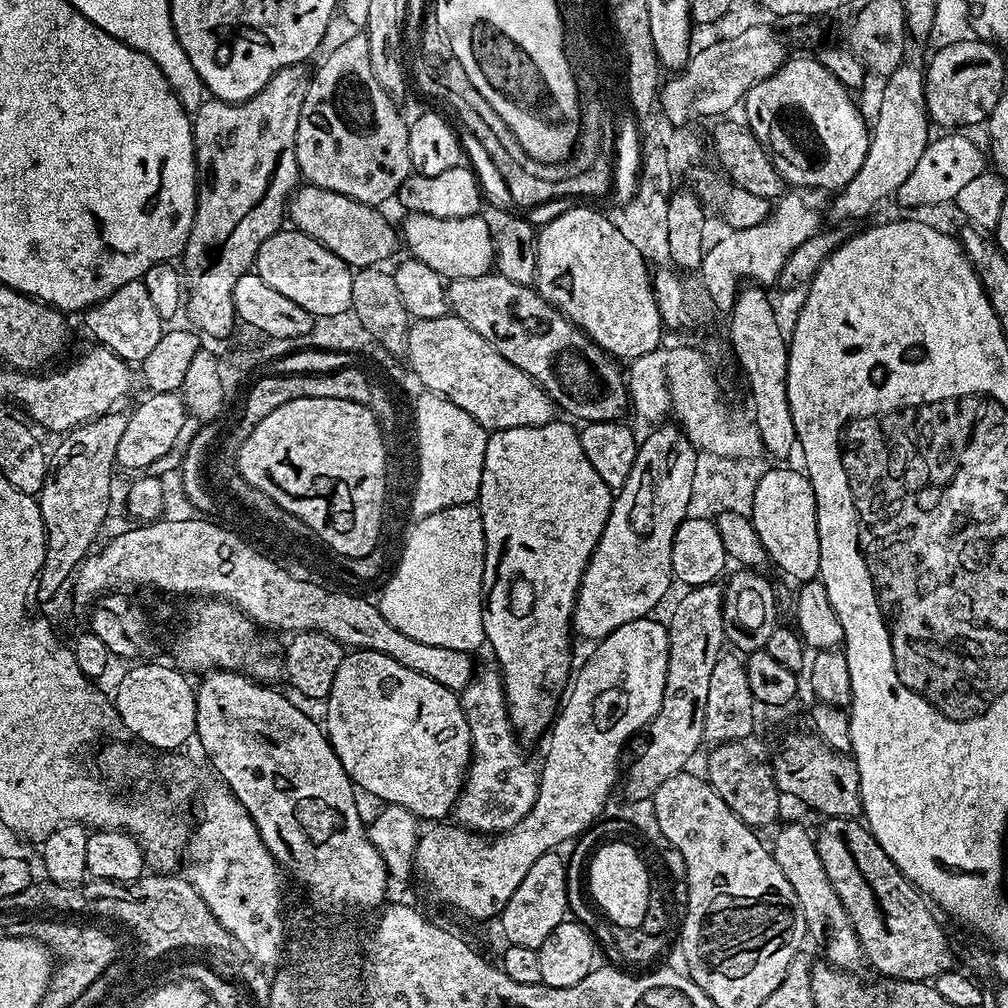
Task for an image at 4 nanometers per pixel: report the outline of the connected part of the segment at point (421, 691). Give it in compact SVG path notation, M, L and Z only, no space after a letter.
M352 650L345 655L341 665L338 666L338 672L334 675L333 685L326 699L326 705L328 705L328 724L326 723L327 738L332 744L334 754L338 754L338 762L342 762L346 774L352 777L353 785L361 793L369 792L370 795L384 800L380 802L383 802L385 805L397 804L398 806L402 806L406 810L410 810L413 816L419 818L421 821L443 821L447 817L444 815L447 812L449 815L455 809L460 787L464 785L464 777L468 774L468 763L472 760L470 728L466 722L466 714L460 709L460 697L457 693L450 691L446 686L438 686L438 682L434 682L430 678L425 678L422 674L414 674L414 670L402 666L402 662L394 662L394 658L390 658L386 654Z

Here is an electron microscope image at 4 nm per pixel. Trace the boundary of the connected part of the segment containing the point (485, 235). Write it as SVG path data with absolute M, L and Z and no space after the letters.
M417 212L405 215L404 232L402 228L402 244L409 248L411 259L426 262L430 270L434 270L445 281L458 278L478 278L487 276L493 271L494 246L492 231L487 219L477 214L466 218L434 218L430 214Z

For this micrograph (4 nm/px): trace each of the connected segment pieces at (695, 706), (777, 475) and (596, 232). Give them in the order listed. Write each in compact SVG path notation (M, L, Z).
M713 582L697 588L688 588L685 596L676 604L672 612L672 620L668 626L668 661L666 662L666 686L662 690L662 702L658 714L654 714L652 723L648 725L647 735L652 735L652 741L644 748L644 753L632 764L628 772L628 781L624 784L624 792L629 801L646 799L653 796L674 774L685 771L689 767L692 755L705 743L704 719L706 718L706 697L710 691L710 677L714 670L714 662L725 651L724 623L722 622L722 606L724 605L724 584Z
M786 466L769 467L762 474L758 486L754 490L754 502L750 519L762 546L768 552L768 559L777 564L788 576L793 576L796 582L815 580L820 575L820 543L818 542L818 522L816 521L816 499L807 475L803 471L795 472Z
M568 208L556 216L536 237L538 266L534 287L540 297L550 302L573 324L579 326L602 350L624 362L637 360L642 354L650 354L661 347L660 324L662 317L656 301L654 276L650 264L638 252L637 247L625 239L612 218L592 208Z

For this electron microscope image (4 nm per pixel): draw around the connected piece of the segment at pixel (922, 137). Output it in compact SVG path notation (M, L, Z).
M902 62L885 79L883 83L885 85L882 88L876 112L876 120L872 122L870 130L866 158L863 160L863 164L859 167L854 178L847 183L847 186L837 191L835 195L837 197L830 206L830 216L834 221L840 222L846 218L858 220L868 215L884 198L888 197L889 199L893 197L900 185L914 172L914 168L918 165L918 161L930 141L930 134L928 134L930 118L927 114L925 102L924 77L925 75L921 67L919 69L914 64Z

